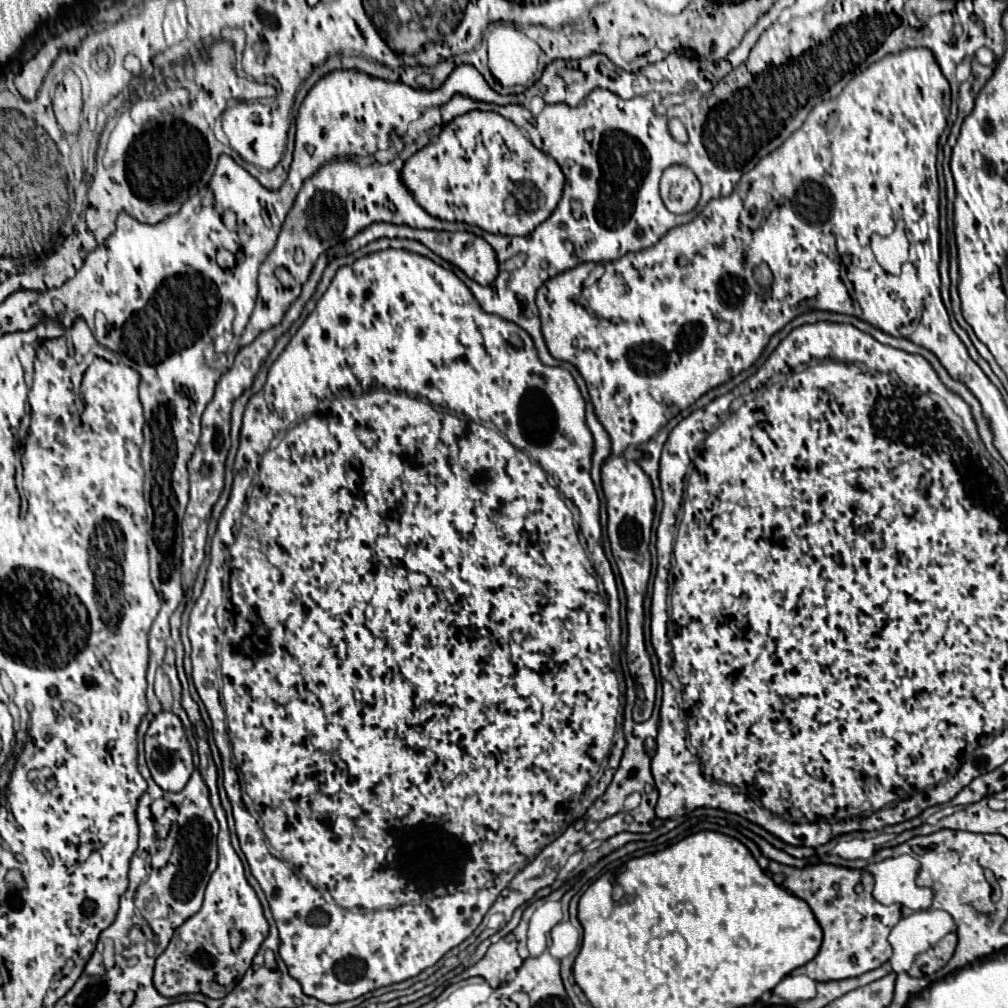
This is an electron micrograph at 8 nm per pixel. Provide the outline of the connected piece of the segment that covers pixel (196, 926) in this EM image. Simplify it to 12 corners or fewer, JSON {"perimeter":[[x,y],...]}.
{"perimeter":[[218,770],[200,772],[220,822],[204,904],[156,958],[162,996],[224,998],[268,934],[230,844]]}

